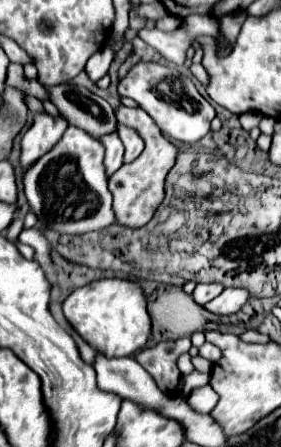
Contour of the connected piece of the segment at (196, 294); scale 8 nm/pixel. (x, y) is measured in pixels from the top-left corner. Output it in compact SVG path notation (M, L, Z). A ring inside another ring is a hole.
M199 283L193 291L193 299L199 303L199 305L205 305L207 301L215 299L219 293L223 291L223 285L221 283Z

